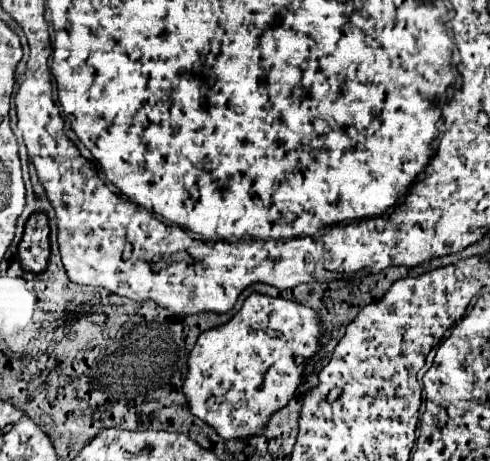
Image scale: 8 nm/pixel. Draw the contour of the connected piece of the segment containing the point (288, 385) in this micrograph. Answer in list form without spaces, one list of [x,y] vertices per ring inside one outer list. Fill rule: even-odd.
[[[250,294],[240,312],[224,326],[200,334],[196,346],[188,356],[188,376],[184,380],[184,394],[190,412],[212,426],[226,440],[244,440],[264,434],[274,412],[282,410],[296,388],[304,382],[306,362],[320,350],[324,328],[320,316],[294,300],[270,298],[264,294]]]

